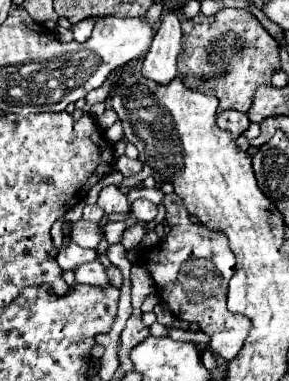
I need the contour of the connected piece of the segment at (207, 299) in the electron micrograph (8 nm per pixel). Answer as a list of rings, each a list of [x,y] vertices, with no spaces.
[[[185,213],[171,225],[169,235],[147,253],[143,265],[155,279],[159,299],[169,305],[173,315],[181,321],[201,323],[201,331],[211,337],[209,347],[223,359],[235,359],[251,323],[243,315],[231,313],[225,303],[227,283],[235,271],[235,259],[225,243],[225,235],[217,235],[203,223],[193,223]]]

